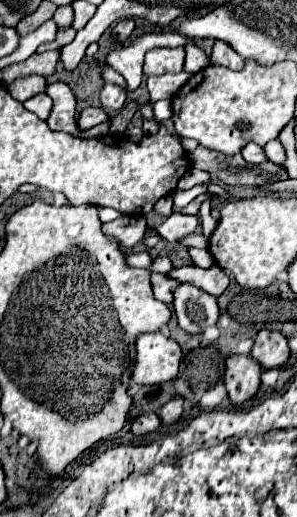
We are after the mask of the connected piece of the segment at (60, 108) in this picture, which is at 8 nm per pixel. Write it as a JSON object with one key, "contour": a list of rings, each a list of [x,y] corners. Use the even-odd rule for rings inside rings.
{"contour":[[[63,82],[48,83],[45,91],[53,99],[53,109],[47,117],[51,129],[75,135],[75,137],[102,137],[109,133],[111,121],[96,125],[87,131],[81,131],[77,125],[77,99],[70,87]]]}

